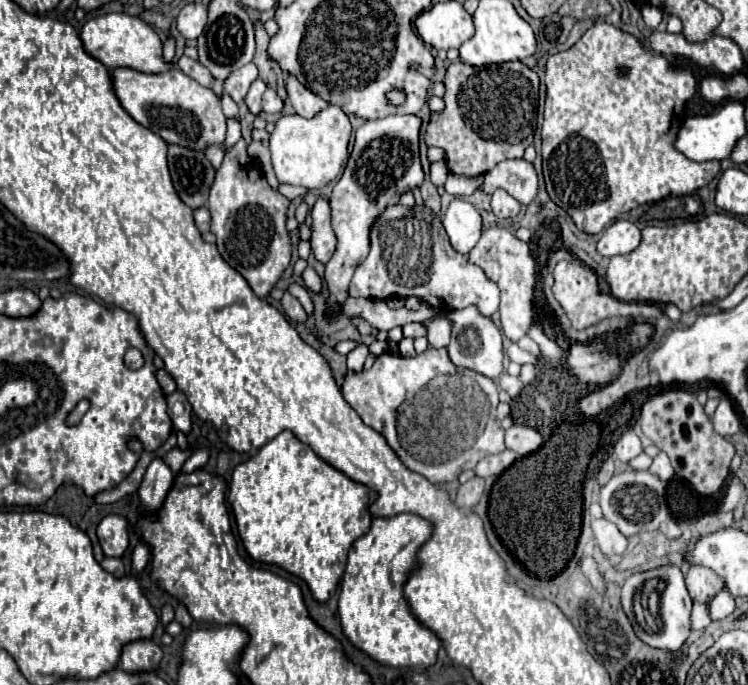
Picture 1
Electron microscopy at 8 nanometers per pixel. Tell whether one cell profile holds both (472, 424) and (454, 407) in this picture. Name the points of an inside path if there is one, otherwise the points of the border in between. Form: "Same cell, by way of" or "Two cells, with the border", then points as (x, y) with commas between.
Same cell, by way of (464, 414)

